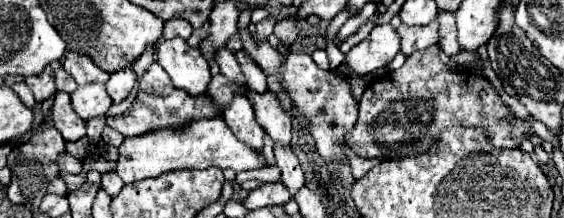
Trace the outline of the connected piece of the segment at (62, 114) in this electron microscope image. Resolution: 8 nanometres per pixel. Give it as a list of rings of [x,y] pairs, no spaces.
[[[67,92],[55,94],[51,120],[53,120],[53,126],[61,132],[61,136],[65,136],[65,140],[81,140],[87,134],[85,122],[81,122],[81,118],[73,112]]]

